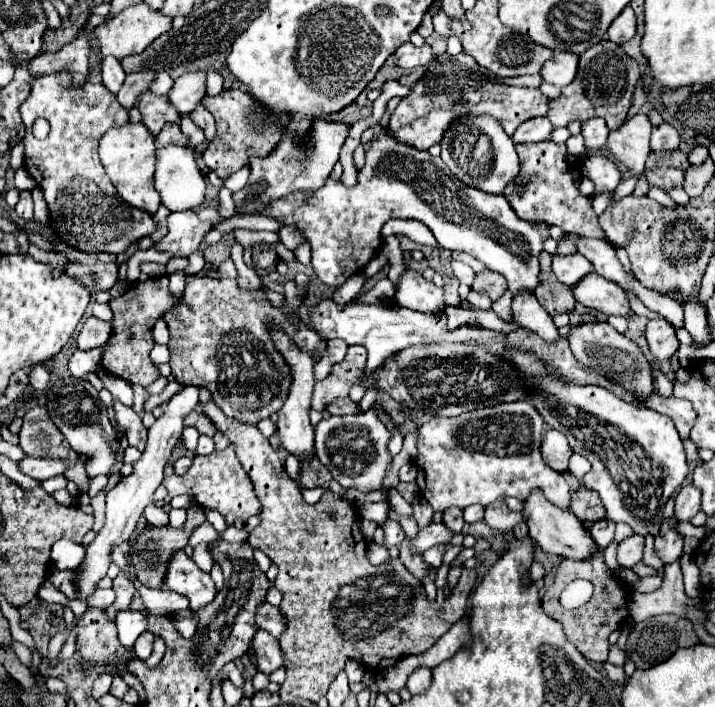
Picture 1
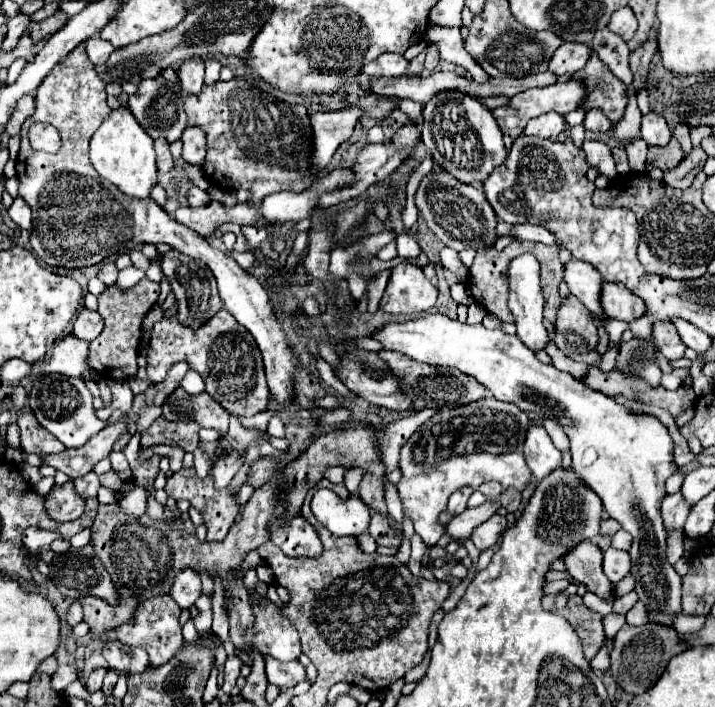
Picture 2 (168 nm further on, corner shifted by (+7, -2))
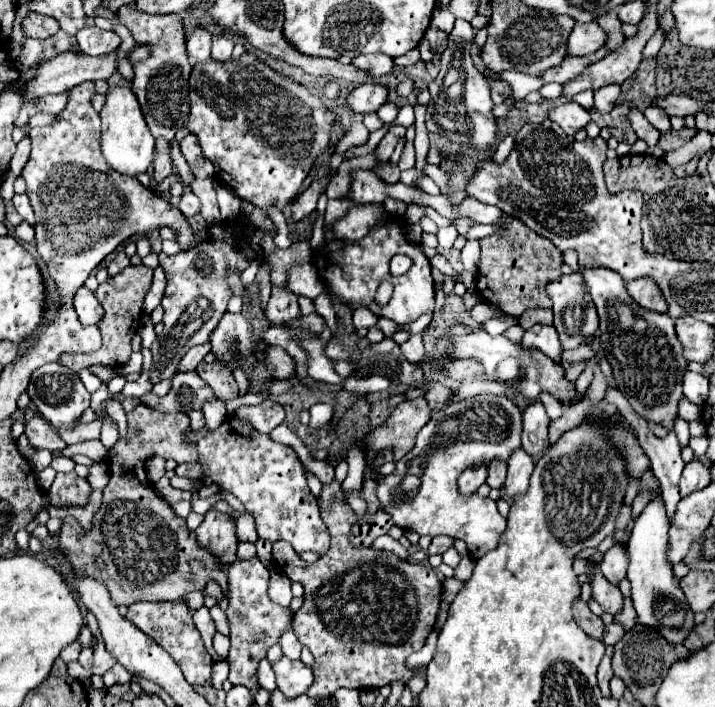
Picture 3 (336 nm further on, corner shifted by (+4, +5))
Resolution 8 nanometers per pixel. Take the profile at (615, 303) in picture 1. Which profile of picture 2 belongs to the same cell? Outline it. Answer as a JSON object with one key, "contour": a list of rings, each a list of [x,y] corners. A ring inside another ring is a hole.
{"contour":[[[603,282],[601,288],[601,308],[607,318],[633,322],[645,314],[645,304],[633,292],[629,292],[621,282]]]}

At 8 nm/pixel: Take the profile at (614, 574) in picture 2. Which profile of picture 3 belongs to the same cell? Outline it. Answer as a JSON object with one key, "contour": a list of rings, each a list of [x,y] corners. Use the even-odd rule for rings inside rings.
{"contour":[[[614,545],[606,555],[600,565],[602,575],[612,583],[618,585],[626,577],[626,567],[628,567],[628,555],[622,545]]]}

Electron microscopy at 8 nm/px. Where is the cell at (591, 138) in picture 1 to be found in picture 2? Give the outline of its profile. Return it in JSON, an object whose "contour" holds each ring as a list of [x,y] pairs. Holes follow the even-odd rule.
{"contour":[[[589,110],[583,120],[583,128],[587,132],[605,134],[611,130],[611,122],[609,122],[609,118],[605,118],[605,114],[601,114],[601,110]]]}

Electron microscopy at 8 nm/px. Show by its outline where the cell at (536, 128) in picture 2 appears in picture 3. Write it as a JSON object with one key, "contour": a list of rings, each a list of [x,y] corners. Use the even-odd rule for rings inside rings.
{"contour":[[[574,101],[552,109],[550,115],[548,115],[548,119],[554,121],[554,123],[558,123],[566,131],[566,135],[574,135],[576,131],[584,129],[592,121],[590,113],[582,105],[574,103]]]}

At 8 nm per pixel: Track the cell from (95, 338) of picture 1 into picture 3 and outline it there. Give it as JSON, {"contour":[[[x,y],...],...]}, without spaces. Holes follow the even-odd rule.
{"contour":[[[80,287],[76,291],[74,309],[78,313],[80,323],[84,323],[84,325],[98,325],[102,315],[104,315],[104,309],[100,307],[96,295],[90,289],[86,289],[86,287]]]}

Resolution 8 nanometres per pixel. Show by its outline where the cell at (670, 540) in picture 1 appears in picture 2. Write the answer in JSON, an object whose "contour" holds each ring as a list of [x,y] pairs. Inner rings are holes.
{"contour":[[[671,494],[663,500],[663,506],[661,506],[661,514],[663,514],[663,524],[665,524],[665,530],[671,532],[671,530],[683,530],[683,524],[685,524],[685,518],[689,514],[691,506],[685,506],[681,494]]]}

